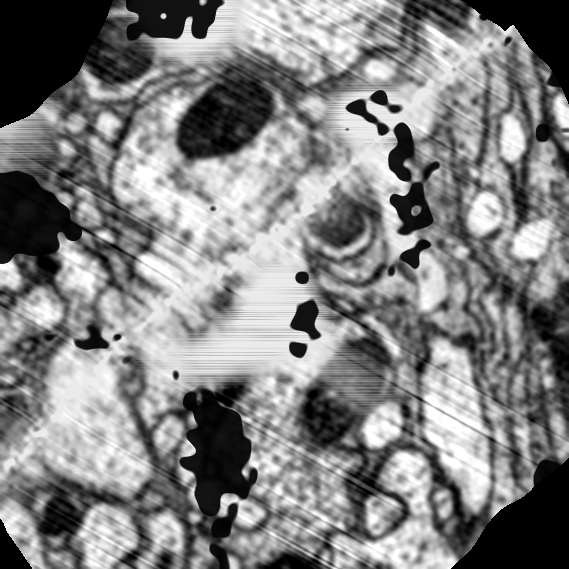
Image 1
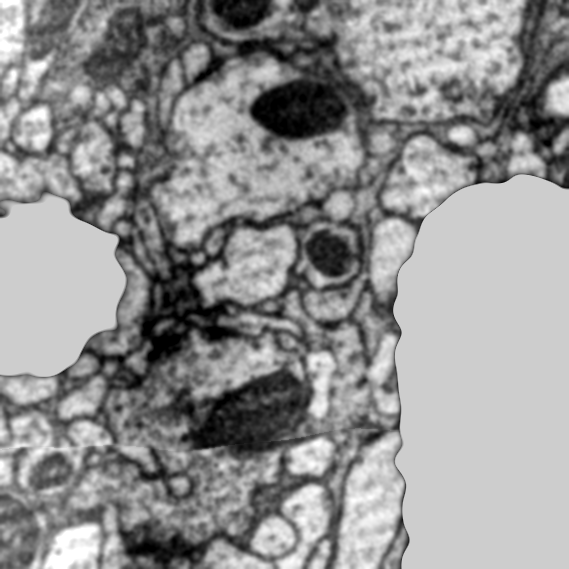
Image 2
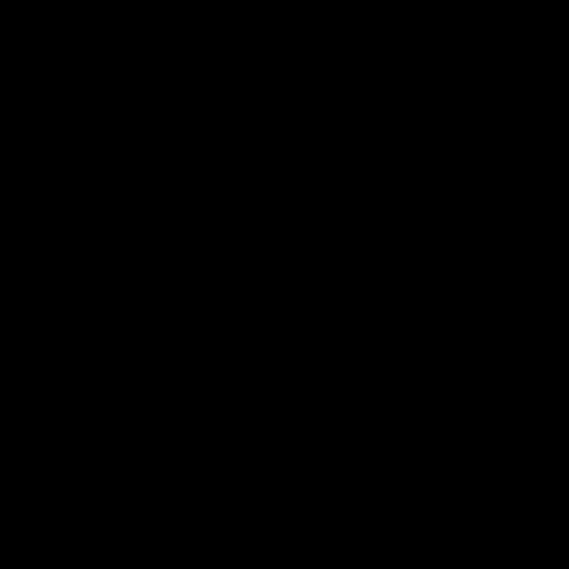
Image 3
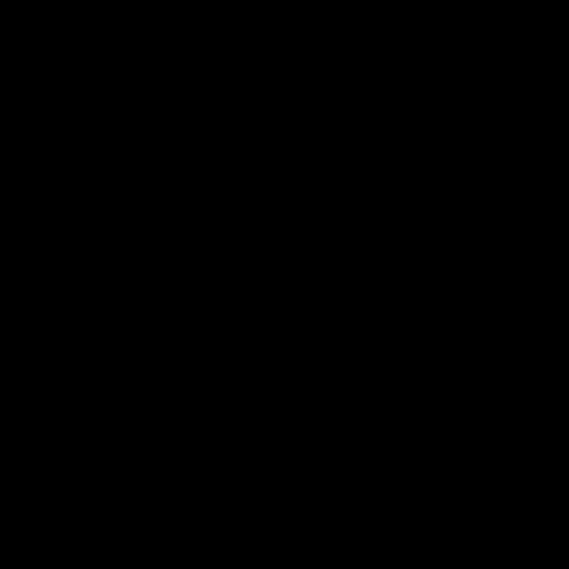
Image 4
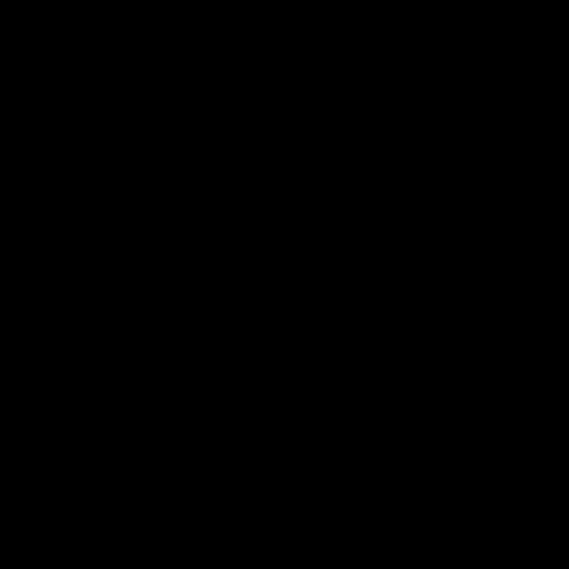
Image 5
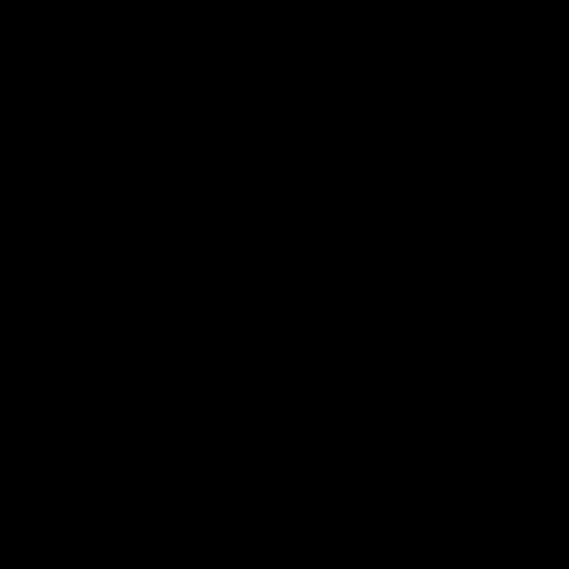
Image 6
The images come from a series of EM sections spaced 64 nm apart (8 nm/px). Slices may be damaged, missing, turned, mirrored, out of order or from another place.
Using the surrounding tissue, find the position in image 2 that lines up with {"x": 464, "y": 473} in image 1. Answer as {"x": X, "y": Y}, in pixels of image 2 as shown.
{"x": 363, "y": 537}

